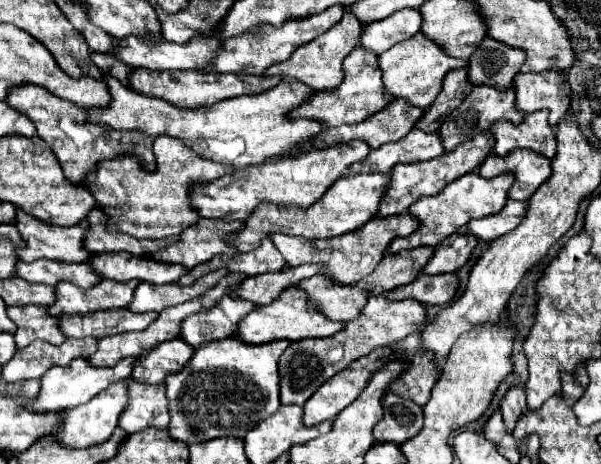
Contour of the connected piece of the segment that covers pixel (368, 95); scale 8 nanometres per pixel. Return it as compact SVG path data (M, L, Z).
M356 47L346 59L344 59L344 81L340 87L332 91L322 91L310 101L296 107L290 117L306 117L306 119L326 119L326 127L336 127L342 123L360 123L366 117L382 111L386 107L386 93L382 93L382 71L378 69L378 55L370 53L368 49Z

